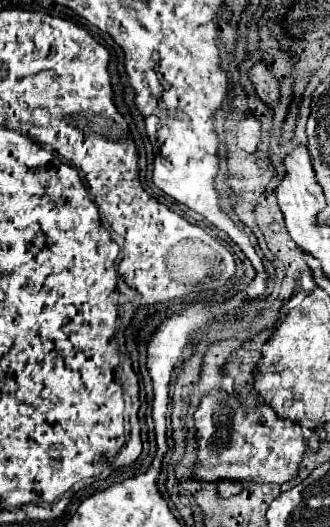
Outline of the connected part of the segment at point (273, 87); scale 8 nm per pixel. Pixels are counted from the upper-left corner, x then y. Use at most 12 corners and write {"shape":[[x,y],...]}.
{"shape":[[253,64],[249,80],[265,104],[279,98],[279,82],[263,64]]}

